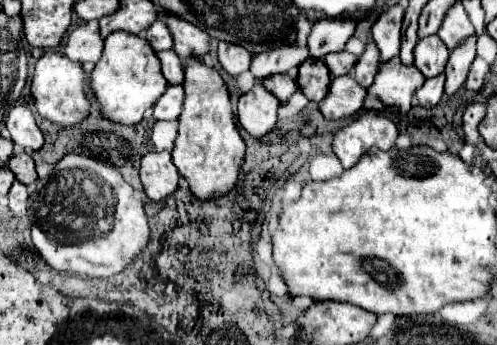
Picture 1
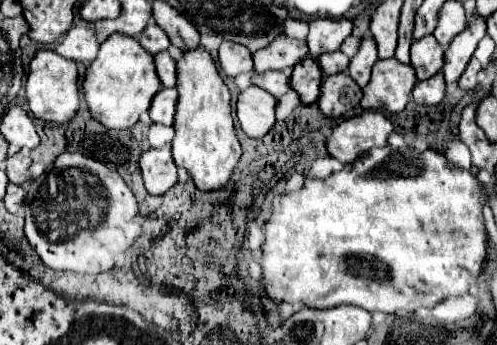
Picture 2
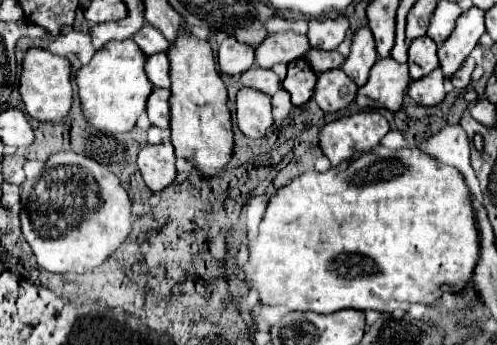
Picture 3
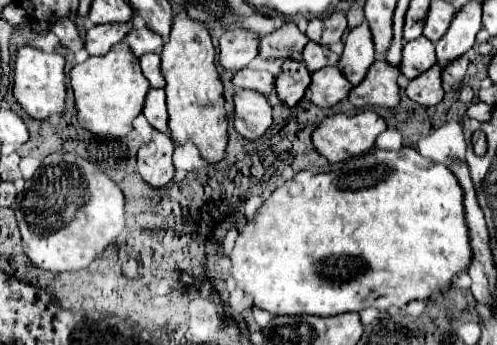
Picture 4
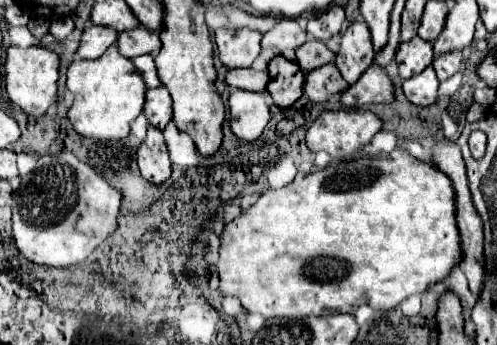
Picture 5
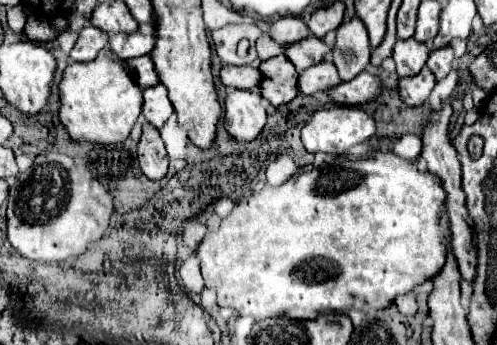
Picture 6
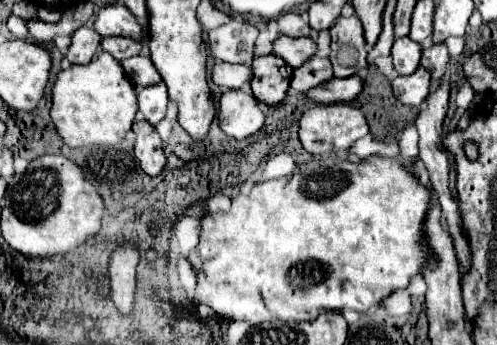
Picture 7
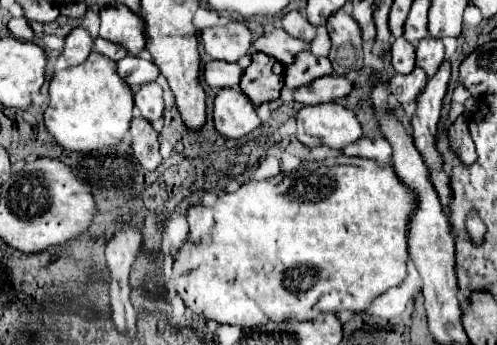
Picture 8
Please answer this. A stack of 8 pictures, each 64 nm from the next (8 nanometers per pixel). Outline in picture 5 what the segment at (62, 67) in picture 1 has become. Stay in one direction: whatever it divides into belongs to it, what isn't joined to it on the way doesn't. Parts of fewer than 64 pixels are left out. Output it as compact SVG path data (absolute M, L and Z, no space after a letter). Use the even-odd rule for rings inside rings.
M10 46L6 58L6 90L14 104L18 104L28 116L44 116L46 110L58 100L60 56L48 48L20 48Z

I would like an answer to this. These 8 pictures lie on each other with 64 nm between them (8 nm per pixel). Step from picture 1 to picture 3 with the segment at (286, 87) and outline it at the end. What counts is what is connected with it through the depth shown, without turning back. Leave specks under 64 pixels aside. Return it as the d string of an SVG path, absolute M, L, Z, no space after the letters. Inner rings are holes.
M262 68L248 70L242 74L242 82L244 82L244 86L256 88L268 96L274 96L278 90L282 90L282 80L272 70L262 70Z

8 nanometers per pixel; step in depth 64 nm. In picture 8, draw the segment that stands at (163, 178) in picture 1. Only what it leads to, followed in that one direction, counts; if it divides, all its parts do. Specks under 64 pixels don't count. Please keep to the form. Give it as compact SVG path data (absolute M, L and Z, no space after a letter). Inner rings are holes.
M134 118L130 132L132 132L132 150L142 168L156 170L162 164L158 132L144 118Z

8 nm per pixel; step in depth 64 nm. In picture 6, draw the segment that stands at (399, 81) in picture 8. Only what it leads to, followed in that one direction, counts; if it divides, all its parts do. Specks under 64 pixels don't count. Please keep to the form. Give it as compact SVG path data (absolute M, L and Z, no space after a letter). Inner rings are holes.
M424 66L416 76L400 78L402 102L406 102L408 106L422 106L428 100L434 84L436 84L436 78L428 66Z

